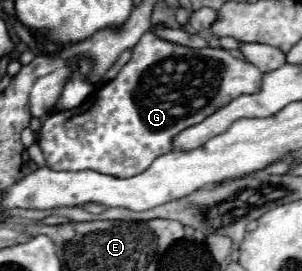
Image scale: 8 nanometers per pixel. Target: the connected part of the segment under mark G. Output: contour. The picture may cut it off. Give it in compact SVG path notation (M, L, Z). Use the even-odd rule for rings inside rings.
M145 32L145 34L141 36L141 40L137 42L137 46L133 48L131 60L119 70L119 74L117 74L111 82L103 84L97 92L93 92L79 108L61 110L61 112L53 112L53 114L47 116L47 120L43 122L41 132L39 132L39 146L41 146L43 154L45 154L47 168L51 168L51 170L95 170L95 172L111 174L111 176L119 176L119 178L123 178L123 176L133 176L133 174L141 174L141 170L147 170L149 164L151 164L157 156L167 154L167 152L173 150L171 140L173 140L175 134L179 134L179 132L181 132L183 128L187 128L187 126L199 124L201 120L205 120L207 116L211 116L215 110L219 110L221 106L229 104L229 102L235 100L237 96L259 92L259 90L261 90L261 78L263 78L263 72L261 72L257 66L253 66L253 64L247 62L247 60L241 60L241 58L233 56L233 54L231 54L229 50L225 50L225 48L211 48L211 46L207 46L207 48L187 48L187 46L181 46L181 44L165 42L165 40L157 38L153 32ZM197 96L203 96L203 98L205 98L205 104L203 104L201 108L195 108L195 104L193 104L193 100L197 100Z

